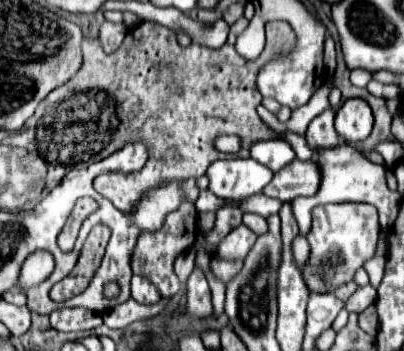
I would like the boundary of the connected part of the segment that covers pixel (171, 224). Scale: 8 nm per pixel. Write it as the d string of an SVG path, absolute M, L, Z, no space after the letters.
M183 202L175 212L165 216L165 222L163 222L163 226L159 230L141 232L135 250L133 250L133 256L131 256L133 274L147 278L159 290L161 298L175 296L181 290L181 282L175 276L173 262L183 250L193 246L195 236L197 236L197 210L195 210L193 202Z

